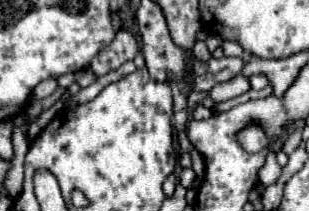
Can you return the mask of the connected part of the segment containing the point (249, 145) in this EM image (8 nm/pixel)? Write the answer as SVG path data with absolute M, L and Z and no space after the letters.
M247 126L245 130L241 130L237 134L237 138L247 152L259 152L261 148L267 146L267 136L265 136L263 130L259 130L259 126Z

